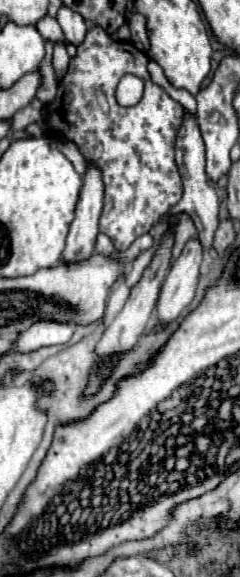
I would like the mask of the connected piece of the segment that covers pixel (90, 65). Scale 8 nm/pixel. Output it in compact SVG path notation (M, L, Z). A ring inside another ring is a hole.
M94 26L88 30L84 42L78 46L76 56L70 58L68 72L58 84L58 96L50 104L46 104L44 112L54 134L60 134L66 140L74 142L86 162L102 172L104 208L100 214L100 232L104 232L118 250L126 250L138 236L150 232L160 216L164 216L170 206L174 206L182 196L182 180L174 160L174 142L184 118L184 108L176 100L172 100L162 86L150 80L146 64L148 56L140 52L132 42L112 40L100 26ZM124 74L142 76L144 80L144 100L130 108L122 108L114 98L116 84Z

